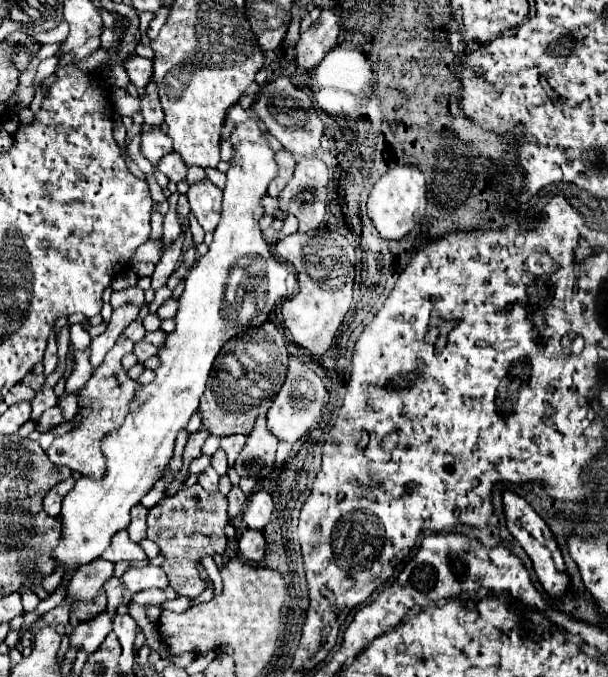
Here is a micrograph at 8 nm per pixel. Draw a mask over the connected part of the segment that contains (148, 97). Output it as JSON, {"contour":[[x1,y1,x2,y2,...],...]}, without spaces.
{"contour":[[154,83,146,87,146,95,142,97,142,115,144,115,146,125,160,127,164,123,164,111,162,111,158,89]]}

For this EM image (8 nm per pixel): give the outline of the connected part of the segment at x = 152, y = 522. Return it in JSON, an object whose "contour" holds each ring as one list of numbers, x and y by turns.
{"contour":[[200,485,182,489,174,497,164,497,148,511,148,539,152,539,164,555,162,571,168,575,170,587,184,597,196,597,210,587,210,581,200,575,204,555,222,555,226,551,224,527,228,525,228,499,222,493,206,493]]}

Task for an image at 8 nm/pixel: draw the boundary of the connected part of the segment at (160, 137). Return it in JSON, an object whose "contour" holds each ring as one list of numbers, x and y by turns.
{"contour":[[150,129,142,133,142,155,152,165,158,165,158,161,170,151,172,151,172,141,160,129]]}

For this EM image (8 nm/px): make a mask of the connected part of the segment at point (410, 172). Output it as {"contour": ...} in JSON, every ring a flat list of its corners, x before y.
{"contour":[[396,165,384,173,370,191,368,217,384,239,402,239,426,211,426,179,416,165]]}

